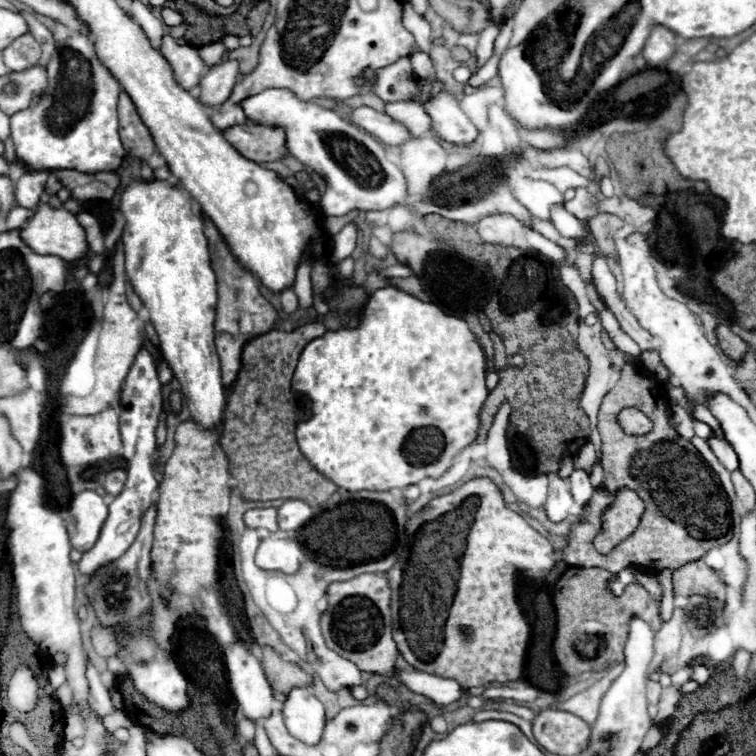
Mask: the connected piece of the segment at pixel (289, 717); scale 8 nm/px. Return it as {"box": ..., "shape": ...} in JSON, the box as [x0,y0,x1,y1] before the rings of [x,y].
{"box":[283,688,325,746],"shape":[[[293,688],[289,692],[283,718],[291,736],[309,746],[319,744],[325,728],[325,708],[307,688]]]}

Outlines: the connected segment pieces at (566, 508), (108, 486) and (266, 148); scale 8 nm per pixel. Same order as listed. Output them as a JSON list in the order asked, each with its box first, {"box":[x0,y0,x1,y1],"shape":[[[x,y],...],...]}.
[{"box":[545,476,573,522],"shape":[[[561,476],[549,478],[549,498],[545,510],[553,522],[559,522],[573,512],[573,496],[569,490],[569,482],[565,478]]]},{"box":[105,470,127,496],"shape":[[[125,470],[109,472],[109,474],[107,474],[107,478],[105,478],[105,490],[107,490],[107,494],[117,496],[117,494],[123,490],[125,480],[127,480],[127,472],[125,472]]]},{"box":[223,124,289,164],"shape":[[[245,124],[225,130],[223,136],[237,152],[257,164],[289,156],[283,128],[271,128],[267,124]]]}]

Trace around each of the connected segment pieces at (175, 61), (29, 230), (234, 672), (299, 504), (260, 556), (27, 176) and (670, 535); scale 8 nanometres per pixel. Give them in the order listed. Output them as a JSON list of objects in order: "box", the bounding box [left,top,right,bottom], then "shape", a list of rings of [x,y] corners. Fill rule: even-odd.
[{"box":[161,34,205,88],"shape":[[[169,34],[163,36],[163,48],[161,54],[167,58],[167,62],[171,64],[173,72],[175,72],[175,80],[185,88],[193,88],[199,84],[201,76],[205,74],[205,64],[197,54],[197,48],[185,44],[179,46],[175,42],[175,38],[171,38]]]},{"box":[21,204,89,262],"shape":[[[39,204],[37,212],[29,220],[29,224],[21,230],[21,238],[37,252],[37,254],[53,254],[65,262],[73,262],[83,258],[89,252],[89,242],[85,228],[77,222],[75,214],[65,208],[51,208],[49,204]]]},{"box":[227,642,273,722],"shape":[[[235,642],[227,652],[227,670],[231,692],[243,712],[245,718],[257,722],[261,718],[269,718],[273,712],[273,692],[265,678],[265,672],[251,652],[251,648],[243,642]]]},{"box":[277,500,313,530],"shape":[[[285,500],[277,512],[281,530],[299,530],[313,516],[311,506],[307,506],[303,500]]]},{"box":[255,538,305,574],"shape":[[[267,538],[261,542],[255,562],[263,570],[277,570],[283,574],[295,574],[305,558],[295,538]]]},{"box":[15,172,47,208],"shape":[[[25,172],[17,180],[15,188],[15,200],[23,208],[35,208],[39,204],[41,194],[45,192],[45,182],[47,182],[47,172]]]},{"box":[561,364,733,576],"shape":[[[627,364],[625,368],[623,368],[623,374],[621,374],[621,380],[617,382],[617,386],[605,396],[605,400],[603,400],[603,404],[601,404],[601,410],[599,410],[599,434],[601,434],[601,438],[603,438],[603,446],[601,446],[601,464],[603,464],[603,472],[605,472],[605,482],[603,482],[603,490],[599,488],[599,490],[595,490],[593,492],[593,498],[587,502],[587,508],[583,508],[585,510],[585,516],[579,520],[579,522],[575,522],[575,524],[571,524],[571,532],[569,532],[569,536],[567,536],[567,546],[561,550],[561,560],[565,562],[565,564],[569,564],[569,566],[581,566],[581,568],[587,568],[587,566],[599,566],[599,568],[605,568],[605,570],[609,570],[609,572],[621,572],[621,570],[625,570],[625,568],[631,568],[631,566],[641,566],[641,568],[647,568],[647,570],[651,570],[651,572],[647,572],[647,574],[653,574],[653,576],[657,576],[661,570],[665,570],[665,568],[669,568],[669,570],[675,570],[675,568],[681,568],[683,564],[689,564],[691,560],[701,560],[711,548],[715,548],[715,546],[723,546],[723,544],[727,544],[731,538],[733,538],[733,530],[731,530],[731,510],[729,510],[729,498],[727,498],[727,494],[725,494],[725,490],[723,490],[723,486],[721,486],[721,482],[717,480],[717,474],[707,466],[707,462],[703,460],[703,456],[695,450],[695,446],[689,442],[689,440],[683,440],[679,434],[677,434],[677,430],[669,424],[669,398],[667,398],[667,390],[663,388],[663,384],[661,382],[655,382],[655,380],[649,380],[647,376],[643,376],[635,366],[631,366],[631,364]],[[627,406],[635,406],[635,408],[639,408],[641,412],[645,412],[651,420],[653,420],[653,430],[649,432],[649,434],[645,434],[645,436],[629,436],[629,434],[625,434],[621,428],[619,428],[619,422],[617,422],[617,416],[619,416],[619,412],[623,410],[623,408],[627,408]],[[621,486],[629,486],[629,488],[633,488],[633,490],[637,490],[639,492],[639,496],[643,498],[643,502],[645,502],[645,518],[641,520],[641,526],[637,528],[637,532],[631,536],[631,538],[627,538],[627,540],[623,540],[623,544],[619,546],[619,552],[611,552],[611,554],[607,554],[607,556],[603,556],[603,554],[599,554],[595,548],[593,548],[593,536],[597,534],[597,518],[601,518],[601,510],[605,510],[607,506],[609,506],[609,500],[613,500],[613,496],[615,496],[615,492],[617,492],[617,488],[621,488]]]}]

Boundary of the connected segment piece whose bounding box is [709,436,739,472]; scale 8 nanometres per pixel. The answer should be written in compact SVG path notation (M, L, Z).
M713 436L713 438L709 440L709 446L711 446L713 454L719 458L719 462L721 462L729 472L739 470L739 458L735 456L735 450L733 450L725 440Z

